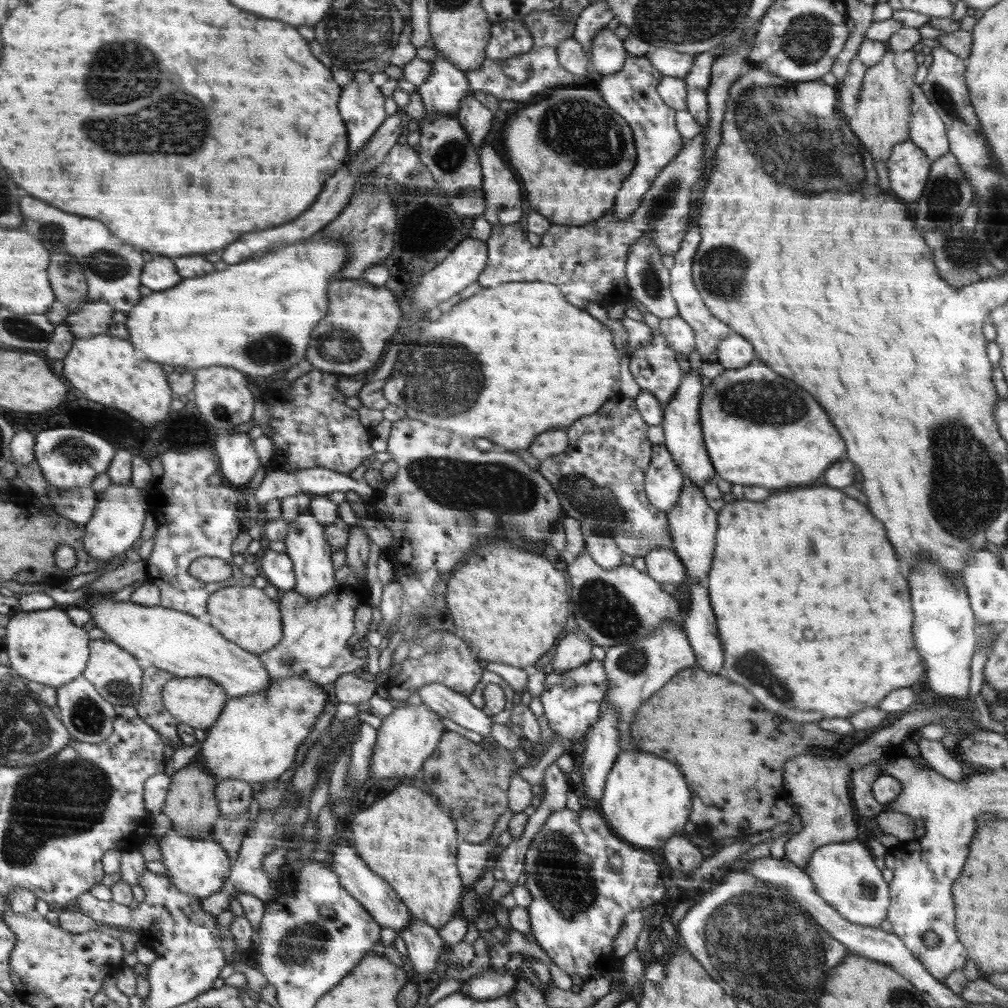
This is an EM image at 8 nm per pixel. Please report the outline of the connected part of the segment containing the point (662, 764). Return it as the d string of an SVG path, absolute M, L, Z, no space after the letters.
M622 751L608 773L598 806L612 828L630 844L662 846L688 822L691 800L688 784L672 762L654 754Z

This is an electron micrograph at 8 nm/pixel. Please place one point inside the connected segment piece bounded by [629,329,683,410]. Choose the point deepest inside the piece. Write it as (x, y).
(654, 367)

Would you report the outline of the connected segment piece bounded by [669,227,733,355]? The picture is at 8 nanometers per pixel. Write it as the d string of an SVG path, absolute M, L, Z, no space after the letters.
M693 227L686 232L684 239L674 257L674 266L669 270L670 290L680 315L691 327L695 334L695 350L701 355L709 355L717 352L720 342L723 342L728 335L733 333L733 328L716 318L709 308L704 304L696 285L694 284L691 269L696 249L700 244L699 228Z

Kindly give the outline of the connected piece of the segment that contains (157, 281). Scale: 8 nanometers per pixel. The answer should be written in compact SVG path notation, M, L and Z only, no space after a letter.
M158 256L146 264L143 273L143 285L156 290L168 290L183 282L176 260L168 256Z

